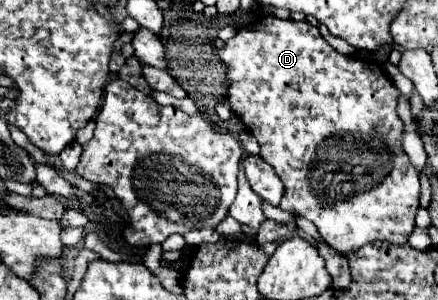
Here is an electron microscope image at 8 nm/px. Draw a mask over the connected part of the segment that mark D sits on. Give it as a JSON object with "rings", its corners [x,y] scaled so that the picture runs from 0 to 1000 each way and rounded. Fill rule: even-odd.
{"rings":[[[598,53],[566,100],[553,93],[511,160],[493,167],[516,220],[516,333],[594,480],[594,527],[621,547],[648,613],[639,693],[703,727],[740,807],[776,847],[854,800],[927,813],[954,707],[954,573],[918,500],[922,413],[904,387],[909,307],[872,213],[767,173],[703,73]]]}

